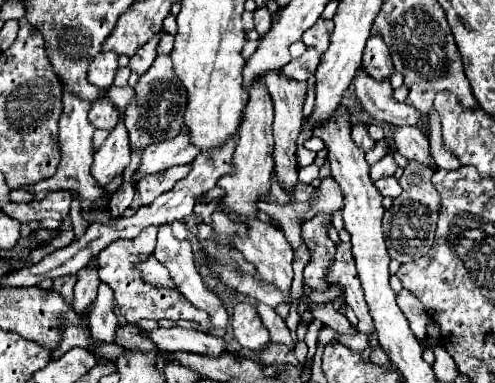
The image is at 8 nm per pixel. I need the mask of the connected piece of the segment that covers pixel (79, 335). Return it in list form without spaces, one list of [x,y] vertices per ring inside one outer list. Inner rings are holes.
[[[75,323],[75,325],[67,325],[65,335],[63,335],[63,341],[61,341],[59,349],[53,351],[53,357],[61,357],[65,351],[69,351],[69,349],[73,349],[73,347],[85,347],[85,349],[91,349],[91,345],[89,345],[89,337],[87,337],[85,331],[79,327],[79,323]]]

